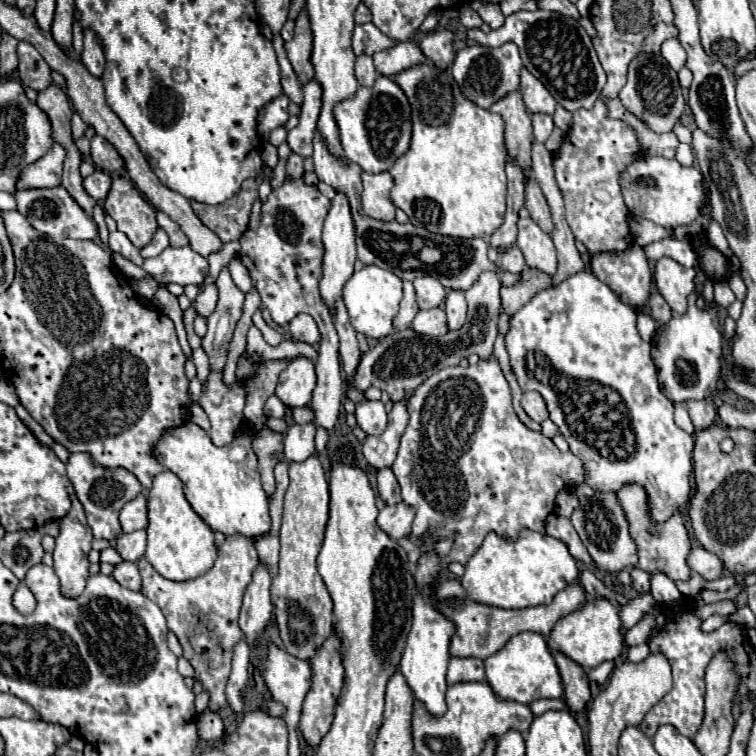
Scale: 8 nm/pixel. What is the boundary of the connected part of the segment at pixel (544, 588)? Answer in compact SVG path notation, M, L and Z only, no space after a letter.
M524 530L520 540L504 542L496 534L488 534L484 544L466 564L462 586L472 600L498 608L526 608L550 604L558 592L578 580L578 566L562 540Z

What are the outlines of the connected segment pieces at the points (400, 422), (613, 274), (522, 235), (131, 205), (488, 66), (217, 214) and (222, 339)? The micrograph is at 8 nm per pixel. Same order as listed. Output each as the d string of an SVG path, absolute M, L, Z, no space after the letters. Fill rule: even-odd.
M400 402L392 408L388 414L388 426L380 436L368 436L364 440L362 452L368 464L374 468L390 468L396 460L398 454L398 444L404 434L404 428L408 424L408 412L406 412L406 402Z
M632 244L621 252L592 256L592 272L608 284L626 304L642 306L650 294L652 273L643 248Z
M532 218L518 220L518 240L516 246L522 250L526 264L548 276L556 272L556 248L552 238L540 230Z
M114 176L112 188L104 200L104 210L118 224L136 248L146 246L158 230L156 208L144 200L132 180L126 176Z
M508 42L500 48L488 48L488 46L466 46L456 54L454 66L452 66L452 76L456 80L456 84L460 86L460 92L474 102L476 106L488 110L494 102L502 100L504 96L508 96L510 92L518 90L520 84L520 68L522 68L522 60L518 56L518 48L516 44Z
M248 178L244 180L236 198L226 200L220 206L210 206L194 200L190 204L196 216L202 220L202 224L208 226L212 232L216 232L218 238L226 244L230 240L240 238L240 234L246 230L250 208L256 198L258 198L258 184L254 178Z
M222 268L216 286L220 292L218 306L208 318L208 332L202 338L202 348L208 354L212 372L220 372L226 364L226 350L244 306L244 292L232 282L228 268Z

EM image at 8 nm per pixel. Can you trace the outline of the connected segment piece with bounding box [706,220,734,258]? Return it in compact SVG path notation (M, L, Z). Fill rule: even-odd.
M712 220L710 222L710 226L708 226L708 240L710 240L710 244L714 246L714 248L718 248L726 258L732 258L734 256L734 252L732 252L732 248L730 248L730 244L728 244L728 240L726 240L726 236L724 236L724 232L722 232L722 228L720 228L720 224L716 222L716 220Z

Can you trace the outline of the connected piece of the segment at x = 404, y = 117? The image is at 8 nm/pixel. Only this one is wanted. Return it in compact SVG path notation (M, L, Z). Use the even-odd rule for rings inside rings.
M378 76L376 84L372 88L358 88L354 98L342 100L340 104L336 104L334 118L336 118L338 128L340 128L340 142L342 142L346 158L350 162L358 164L364 172L370 172L370 174L388 172L394 166L394 162L400 156L404 156L408 152L408 148L410 148L410 140L412 140L412 110L410 110L410 102L408 102L406 94L402 92L402 88L388 76Z

